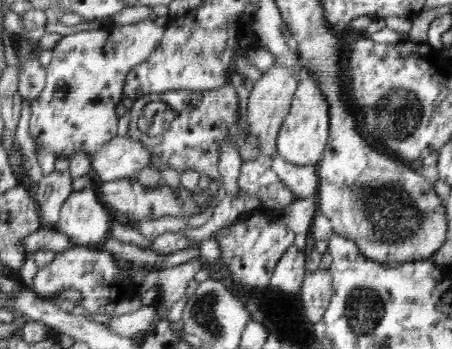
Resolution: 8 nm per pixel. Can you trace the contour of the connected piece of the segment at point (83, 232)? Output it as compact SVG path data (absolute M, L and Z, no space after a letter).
M87 186L65 199L55 229L65 233L75 246L97 248L109 235L110 227L107 205Z

